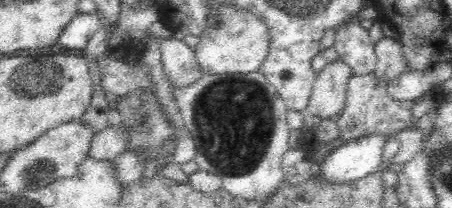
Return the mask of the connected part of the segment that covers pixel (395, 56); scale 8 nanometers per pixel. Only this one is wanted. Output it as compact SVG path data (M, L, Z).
M385 35L374 44L374 53L377 59L374 73L378 77L384 77L386 82L392 84L406 68L401 45L393 35Z

